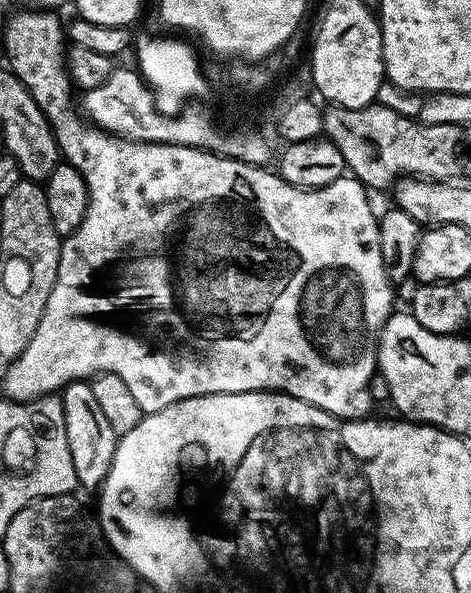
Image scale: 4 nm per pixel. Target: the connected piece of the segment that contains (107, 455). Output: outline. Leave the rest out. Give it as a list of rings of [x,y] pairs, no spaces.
[[[74,381],[61,390],[60,400],[64,411],[64,423],[68,435],[68,451],[72,451],[72,467],[76,467],[76,479],[84,490],[101,490],[104,479],[112,467],[112,459],[116,455],[119,434],[112,431],[108,418],[100,411],[90,381]]]

